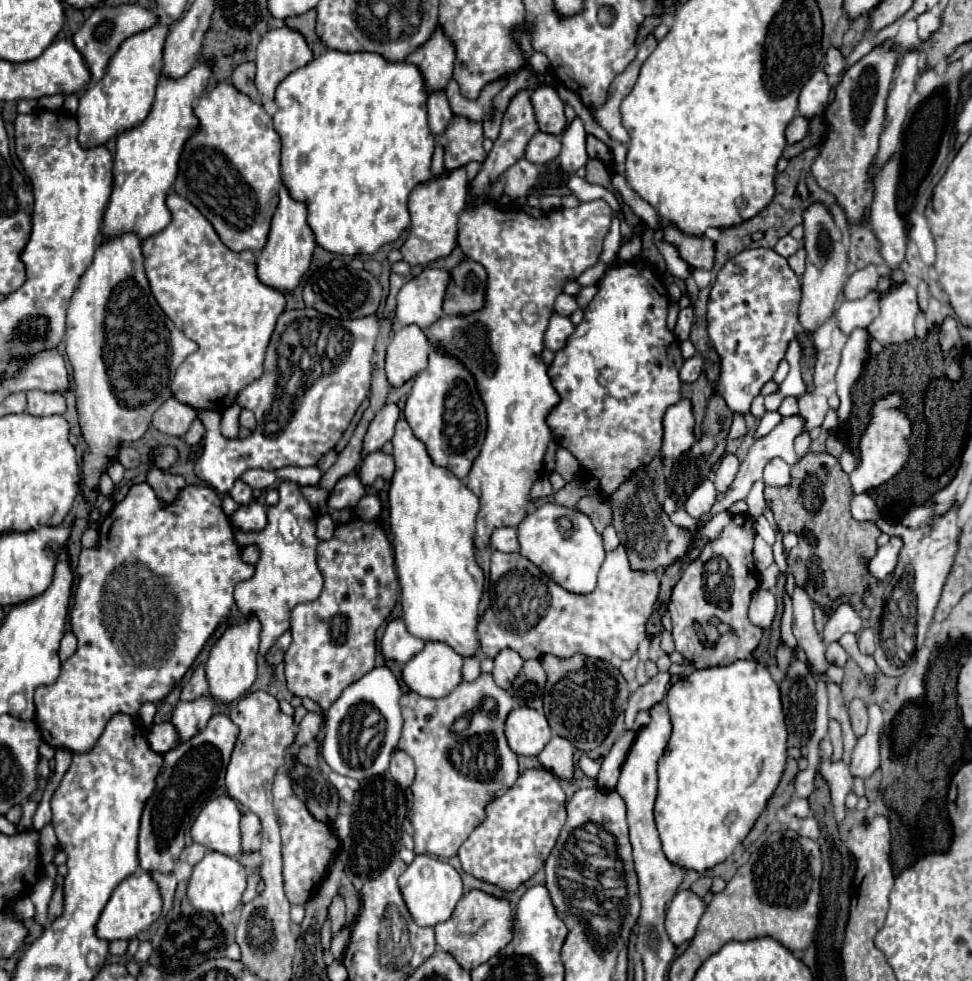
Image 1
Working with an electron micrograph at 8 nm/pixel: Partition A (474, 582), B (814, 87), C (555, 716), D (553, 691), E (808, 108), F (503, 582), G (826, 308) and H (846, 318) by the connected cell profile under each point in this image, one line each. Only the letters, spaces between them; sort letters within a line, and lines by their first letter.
A
B E
C D
F
G
H

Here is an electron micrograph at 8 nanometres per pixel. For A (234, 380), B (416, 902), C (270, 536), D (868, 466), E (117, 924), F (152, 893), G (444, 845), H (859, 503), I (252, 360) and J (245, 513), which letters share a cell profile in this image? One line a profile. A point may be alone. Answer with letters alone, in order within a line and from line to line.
A I
B
C
D
E F
G
H
J

